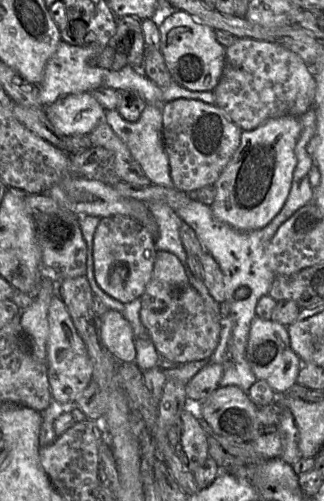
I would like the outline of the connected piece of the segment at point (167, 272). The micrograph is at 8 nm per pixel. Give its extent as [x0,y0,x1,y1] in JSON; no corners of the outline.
[140,251,222,365]

